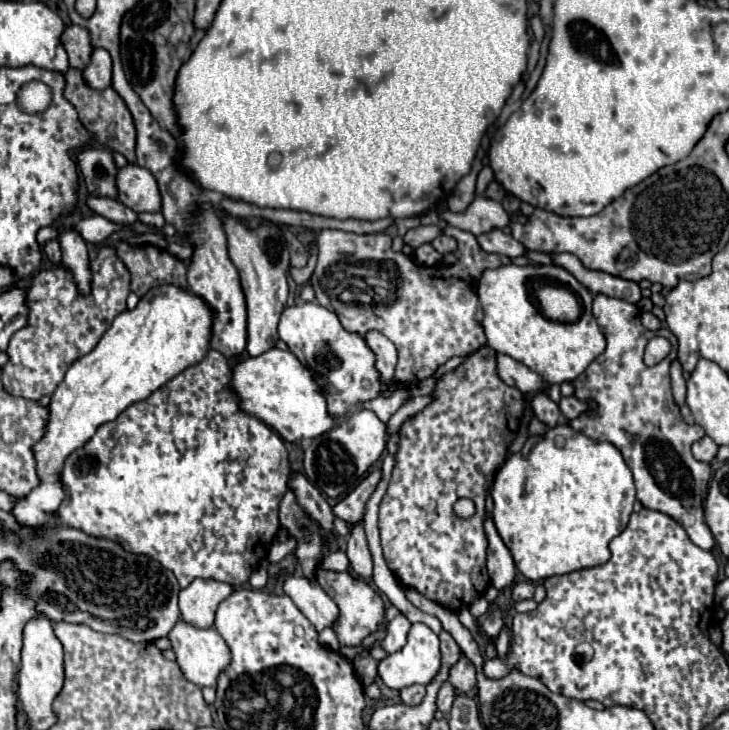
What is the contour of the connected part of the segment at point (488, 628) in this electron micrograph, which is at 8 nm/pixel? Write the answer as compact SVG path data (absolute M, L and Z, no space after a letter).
M494 609L494 611L490 611L490 615L486 617L486 621L482 623L482 629L484 629L484 633L488 635L488 637L498 637L498 633L502 631L502 615L500 615L500 611L498 609Z

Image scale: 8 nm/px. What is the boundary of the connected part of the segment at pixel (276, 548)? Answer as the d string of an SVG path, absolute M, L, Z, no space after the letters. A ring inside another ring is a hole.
M284 541L284 543L274 543L270 547L270 553L268 553L268 563L278 563L282 561L290 551L294 549L294 541Z

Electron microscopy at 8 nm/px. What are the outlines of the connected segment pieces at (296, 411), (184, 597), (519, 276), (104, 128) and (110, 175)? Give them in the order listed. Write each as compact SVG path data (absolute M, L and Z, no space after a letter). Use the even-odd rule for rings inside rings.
M274 347L258 359L248 357L238 361L232 375L234 391L238 391L242 407L272 427L284 441L314 439L336 427L336 417L328 415L324 391L318 387L312 371L304 367L294 353Z
M194 579L186 589L180 591L180 613L182 619L198 629L214 627L214 615L226 597L236 589L228 583L214 579Z
M527 265L498 267L486 269L478 281L478 299L484 307L484 333L486 345L498 353L506 353L512 359L524 363L528 369L538 373L546 383L564 383L574 381L604 349L606 339L598 329L598 323L592 314L593 297L571 273L557 265ZM545 276L555 278L567 284L579 298L584 307L584 313L574 323L556 323L546 319L536 305L530 301L528 279L538 279Z
M68 69L64 73L66 77L66 87L64 87L64 97L74 105L74 109L78 111L78 117L80 117L80 123L92 133L94 141L102 143L104 147L112 149L112 151L118 151L122 153L128 163L136 163L136 129L134 129L134 123L132 123L132 115L126 107L126 103L122 101L122 97L112 89L104 89L104 91L94 91L90 87L84 85L84 79L82 79L82 71L80 69Z
M84 147L78 153L78 169L90 193L102 197L116 197L116 187L114 187L116 165L108 149Z

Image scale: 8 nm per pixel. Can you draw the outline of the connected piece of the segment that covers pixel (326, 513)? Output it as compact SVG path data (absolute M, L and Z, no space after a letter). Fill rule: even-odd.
M292 475L288 487L296 491L298 503L320 523L320 527L330 533L334 539L334 513L332 507L326 503L326 499L320 495L320 491L302 475Z

